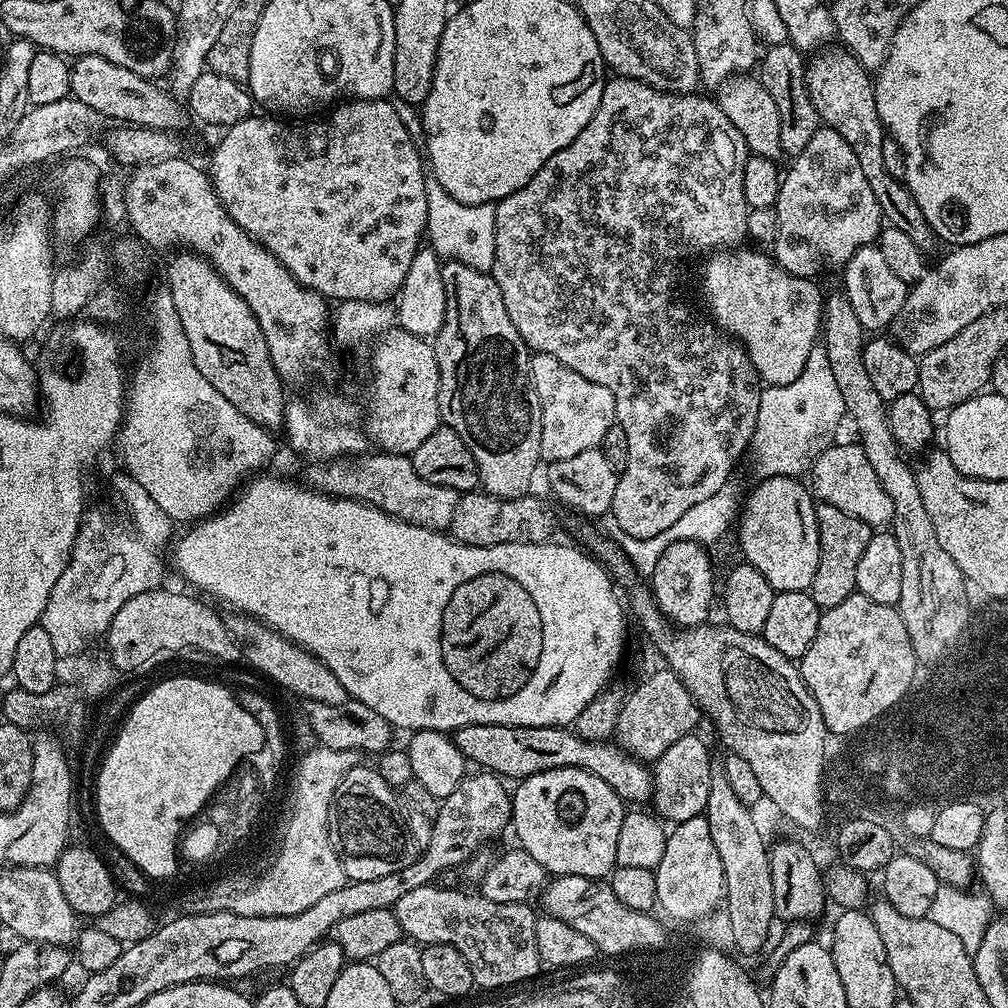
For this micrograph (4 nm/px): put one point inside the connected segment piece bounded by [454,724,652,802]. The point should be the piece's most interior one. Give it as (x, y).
(505, 751)

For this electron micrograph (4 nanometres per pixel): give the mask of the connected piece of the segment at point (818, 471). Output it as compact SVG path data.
M859 443L836 444L824 453L819 453L811 465L811 476L810 491L819 503L838 506L838 510L850 514L850 518L866 522L873 530L891 525L894 505L890 502L890 494L882 490L882 482L878 482L878 474L874 474Z

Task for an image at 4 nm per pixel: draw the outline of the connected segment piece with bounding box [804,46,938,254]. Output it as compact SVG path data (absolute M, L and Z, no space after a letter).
M828 46L817 51L807 61L804 70L804 84L814 102L816 113L827 127L842 134L842 138L850 142L850 150L858 154L862 174L866 174L866 182L870 182L874 198L878 198L881 217L891 227L907 234L920 252L931 254L936 244L938 245L936 231L932 229L930 222L926 222L926 214L922 214L918 202L914 202L914 194L910 194L907 184L903 180L894 178L894 174L886 170L886 161L882 155L882 142L886 138L886 133L884 123L878 114L873 77L852 57L847 48L832 47Z

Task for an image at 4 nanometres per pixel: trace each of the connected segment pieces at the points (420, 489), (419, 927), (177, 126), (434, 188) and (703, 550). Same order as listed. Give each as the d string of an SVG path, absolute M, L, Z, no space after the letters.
M383 450L375 454L377 456L360 454L355 458L309 463L307 483L316 491L325 492L327 496L363 500L365 504L373 504L407 524L437 530L451 529L461 493L450 490L450 486L434 486L434 482L426 482L426 478L422 478L422 474L414 470L408 456L396 456Z
M433 882L418 886L418 890L410 890L403 898L398 898L395 914L400 923L400 931L407 939L425 944L449 944L458 949L462 958L472 971L472 983L479 988L504 988L507 984L520 984L523 980L532 980L542 969L542 961L538 954L538 938L534 938L534 930L538 919L532 913L532 904L528 902L498 902L486 898L482 894L471 896L468 892L459 892L456 888L439 888Z
M77 56L71 61L72 73L70 86L75 99L86 102L90 110L98 110L102 118L108 116L112 122L137 128L153 128L163 132L183 129L186 108L167 87L153 82L147 76L134 74L134 70L126 70L122 66L114 66L114 62L106 62L106 58L97 56Z
M432 178L426 186L426 240L441 261L460 260L479 272L491 273L494 266L495 207L492 204L458 202Z
M674 541L657 558L657 564L650 575L650 587L656 605L673 625L681 629L696 628L709 619L708 611L712 608L712 594L718 590L718 580L716 584L712 577L712 560L708 552L709 549L702 543Z

